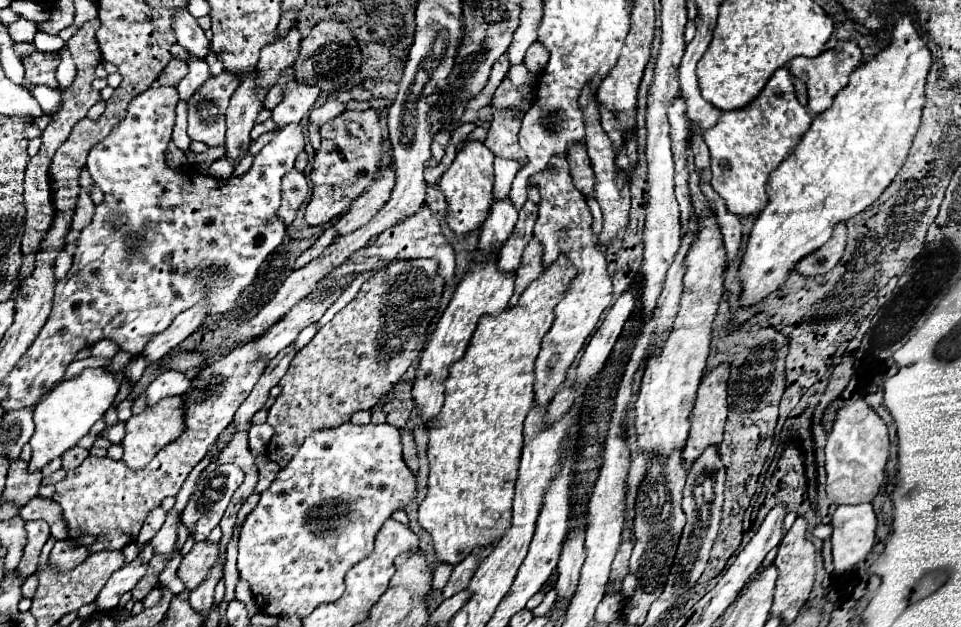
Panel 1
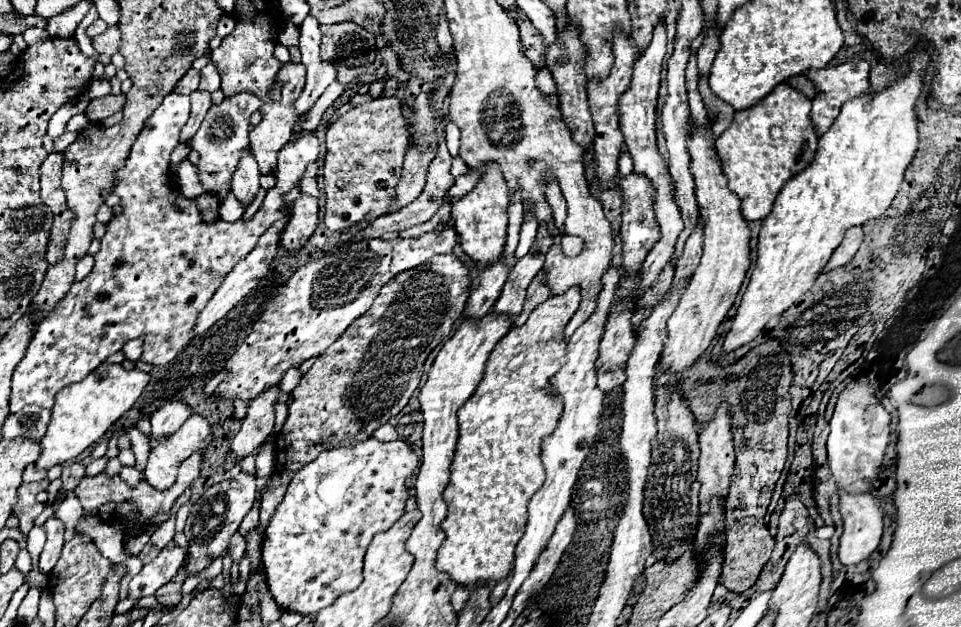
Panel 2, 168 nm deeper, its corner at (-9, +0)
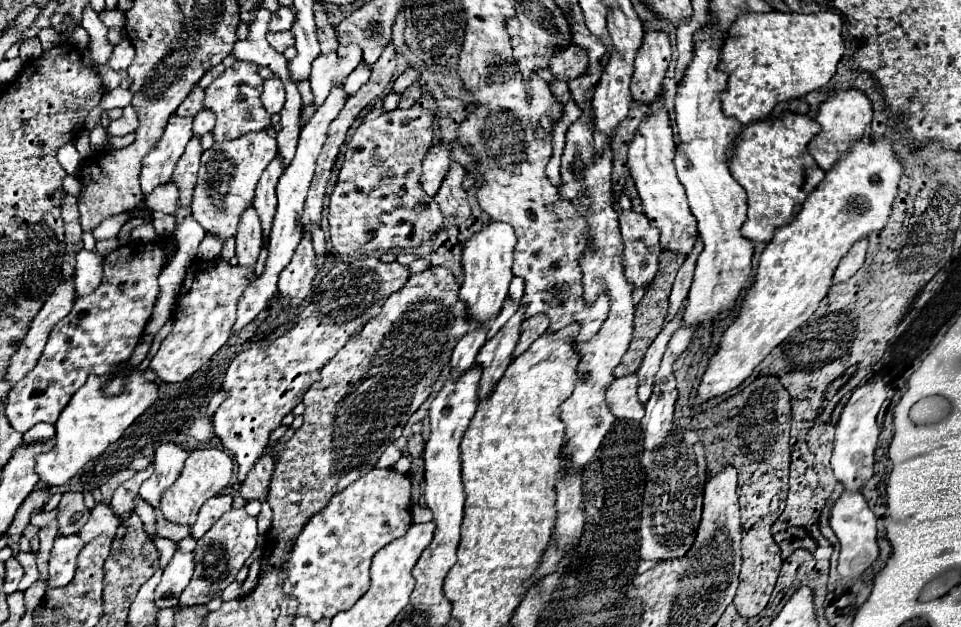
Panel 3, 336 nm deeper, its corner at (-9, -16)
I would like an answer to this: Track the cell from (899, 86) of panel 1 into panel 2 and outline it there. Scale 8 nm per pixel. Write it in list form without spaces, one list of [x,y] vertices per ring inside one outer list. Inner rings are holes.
[[[919,52],[919,56],[911,62],[911,72],[901,82],[885,88],[879,94],[867,94],[859,96],[859,100],[847,102],[833,126],[819,138],[819,148],[813,162],[783,186],[771,214],[763,220],[757,244],[757,268],[753,270],[747,290],[741,298],[733,326],[725,336],[725,354],[755,340],[765,330],[771,316],[783,314],[813,286],[849,228],[861,226],[867,220],[881,218],[885,214],[903,182],[903,172],[909,168],[917,150],[917,114],[913,106],[921,94],[921,74],[927,62],[929,54]]]

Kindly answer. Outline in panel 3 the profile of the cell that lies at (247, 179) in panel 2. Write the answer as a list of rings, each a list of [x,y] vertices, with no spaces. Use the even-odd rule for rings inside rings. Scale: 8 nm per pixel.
[[[253,206],[247,208],[247,212],[243,212],[235,238],[237,238],[237,262],[239,262],[239,266],[255,268],[255,260],[259,256],[263,236],[261,236],[259,216],[253,210]]]

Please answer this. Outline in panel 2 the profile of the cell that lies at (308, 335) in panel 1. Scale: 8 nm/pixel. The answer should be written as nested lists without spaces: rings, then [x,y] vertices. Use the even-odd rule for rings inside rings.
[[[299,367],[290,368],[279,383],[281,393],[291,393],[301,379]]]

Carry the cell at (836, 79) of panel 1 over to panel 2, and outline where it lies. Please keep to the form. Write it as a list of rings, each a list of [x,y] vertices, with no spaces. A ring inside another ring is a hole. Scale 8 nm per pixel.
[[[855,58],[851,62],[839,64],[839,66],[831,66],[831,68],[821,68],[821,70],[809,70],[809,80],[815,84],[815,98],[813,98],[813,108],[811,108],[811,122],[813,128],[819,136],[823,136],[829,126],[835,122],[835,118],[839,116],[841,106],[847,100],[853,100],[857,96],[863,96],[867,92],[871,92],[871,84],[869,84],[869,64],[861,58]]]

